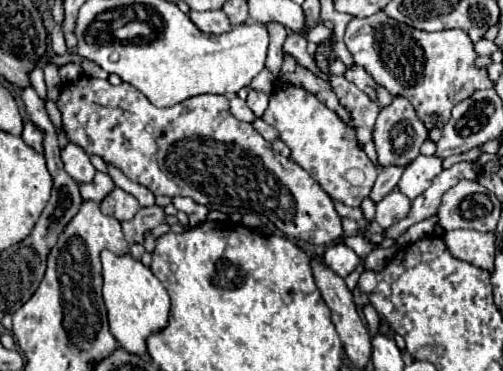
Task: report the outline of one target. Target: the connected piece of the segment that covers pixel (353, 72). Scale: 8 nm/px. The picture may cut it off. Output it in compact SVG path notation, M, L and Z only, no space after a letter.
M354 65L352 69L346 71L346 79L352 81L360 91L364 91L370 99L376 99L376 93L374 93L374 87L376 87L376 81L366 73L362 71L362 67Z

